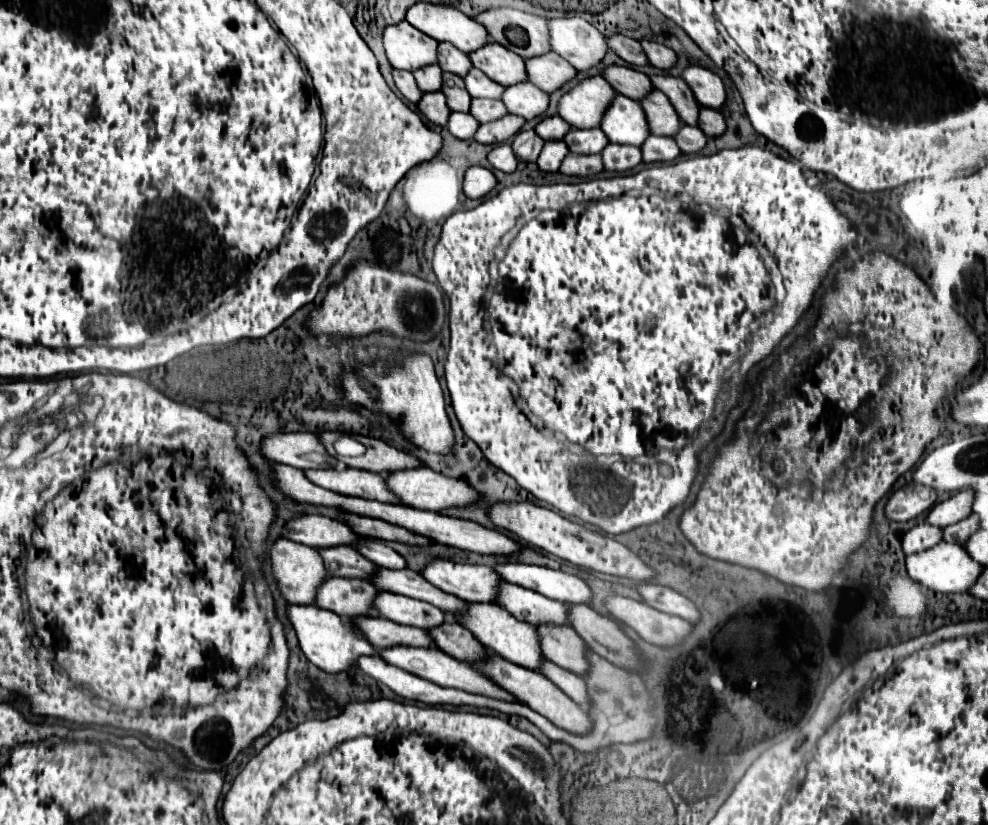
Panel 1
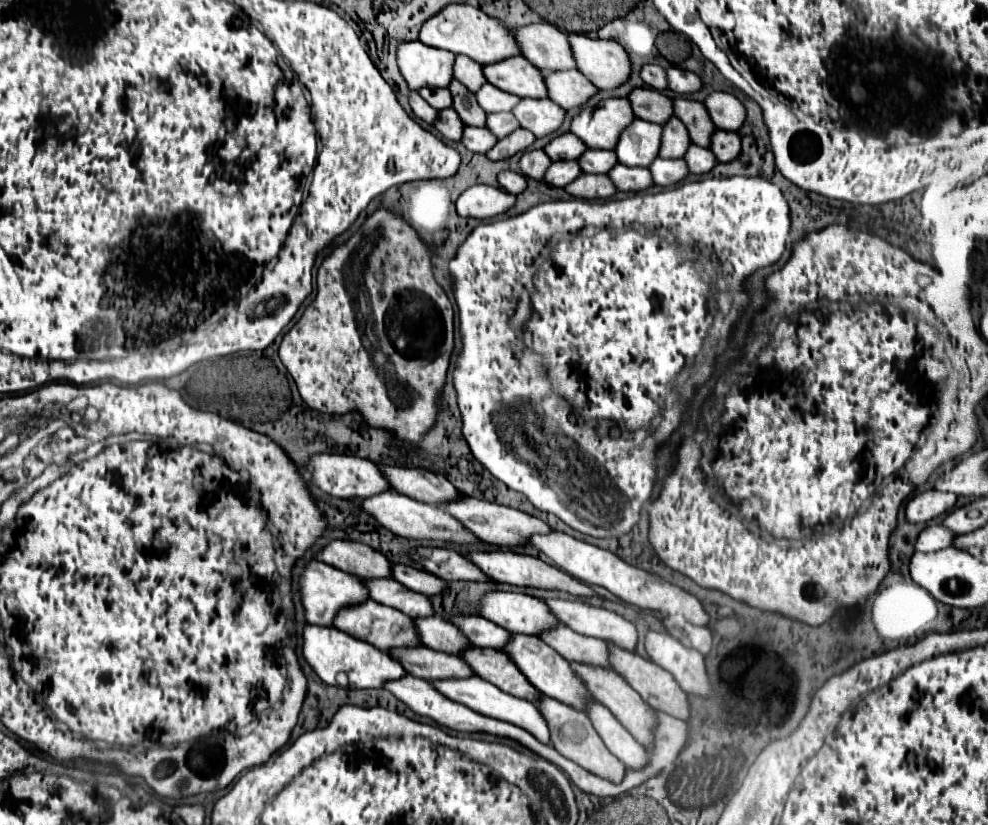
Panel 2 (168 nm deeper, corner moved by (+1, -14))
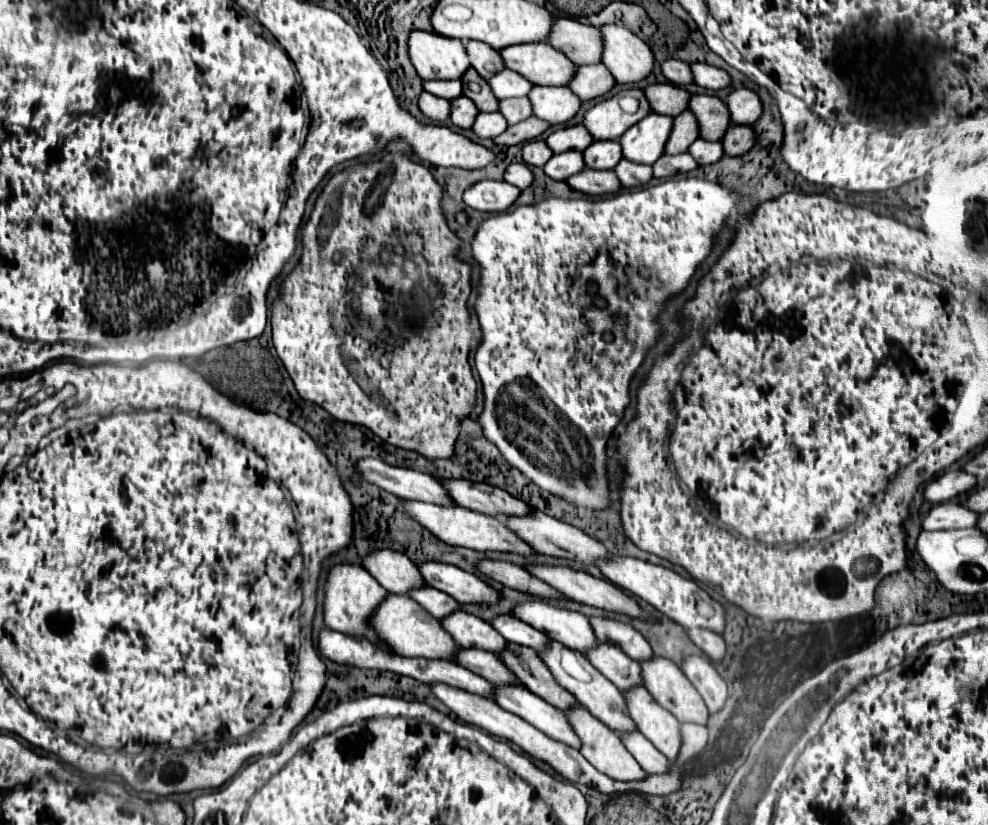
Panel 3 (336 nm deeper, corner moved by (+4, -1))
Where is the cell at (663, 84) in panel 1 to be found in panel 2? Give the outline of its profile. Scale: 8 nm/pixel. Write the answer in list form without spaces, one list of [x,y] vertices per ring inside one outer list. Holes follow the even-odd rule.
[[[685,98],[675,100],[675,116],[679,120],[683,120],[683,124],[687,126],[693,144],[709,148],[711,136],[715,132],[715,124],[713,124],[707,108],[701,102],[685,100]]]

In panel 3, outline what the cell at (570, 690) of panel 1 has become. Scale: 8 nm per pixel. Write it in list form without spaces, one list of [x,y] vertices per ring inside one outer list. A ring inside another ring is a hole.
[[[624,731],[624,733],[618,733],[618,737],[624,741],[624,747],[630,751],[630,755],[638,761],[638,765],[646,773],[668,771],[668,759],[660,751],[656,751],[652,743],[640,735],[640,731]]]

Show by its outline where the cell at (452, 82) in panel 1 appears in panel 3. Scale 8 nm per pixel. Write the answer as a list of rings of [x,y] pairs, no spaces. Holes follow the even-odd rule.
[[[472,67],[464,73],[464,77],[460,81],[464,85],[462,95],[472,99],[474,105],[478,107],[478,111],[498,111],[498,99],[492,95],[488,83]]]

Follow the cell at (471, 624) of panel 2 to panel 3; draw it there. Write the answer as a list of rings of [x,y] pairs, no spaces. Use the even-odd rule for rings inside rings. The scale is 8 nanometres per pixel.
[[[498,615],[498,617],[490,619],[488,623],[490,623],[506,641],[532,647],[534,651],[540,651],[540,649],[548,643],[548,637],[546,637],[544,633],[538,633],[534,627],[526,625],[524,621],[512,617],[512,615]]]

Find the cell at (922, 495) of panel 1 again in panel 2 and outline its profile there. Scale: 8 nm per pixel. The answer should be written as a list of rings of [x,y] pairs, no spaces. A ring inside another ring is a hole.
[[[927,490],[913,496],[907,502],[907,520],[911,522],[929,522],[945,512],[949,512],[957,502],[957,494],[941,492],[941,490]]]

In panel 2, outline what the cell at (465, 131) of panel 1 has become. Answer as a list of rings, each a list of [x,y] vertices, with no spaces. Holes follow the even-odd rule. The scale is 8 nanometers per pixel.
[[[465,126],[463,132],[463,140],[461,140],[471,152],[477,154],[487,154],[495,144],[497,144],[497,136],[487,130],[487,128],[473,128],[473,126]]]

